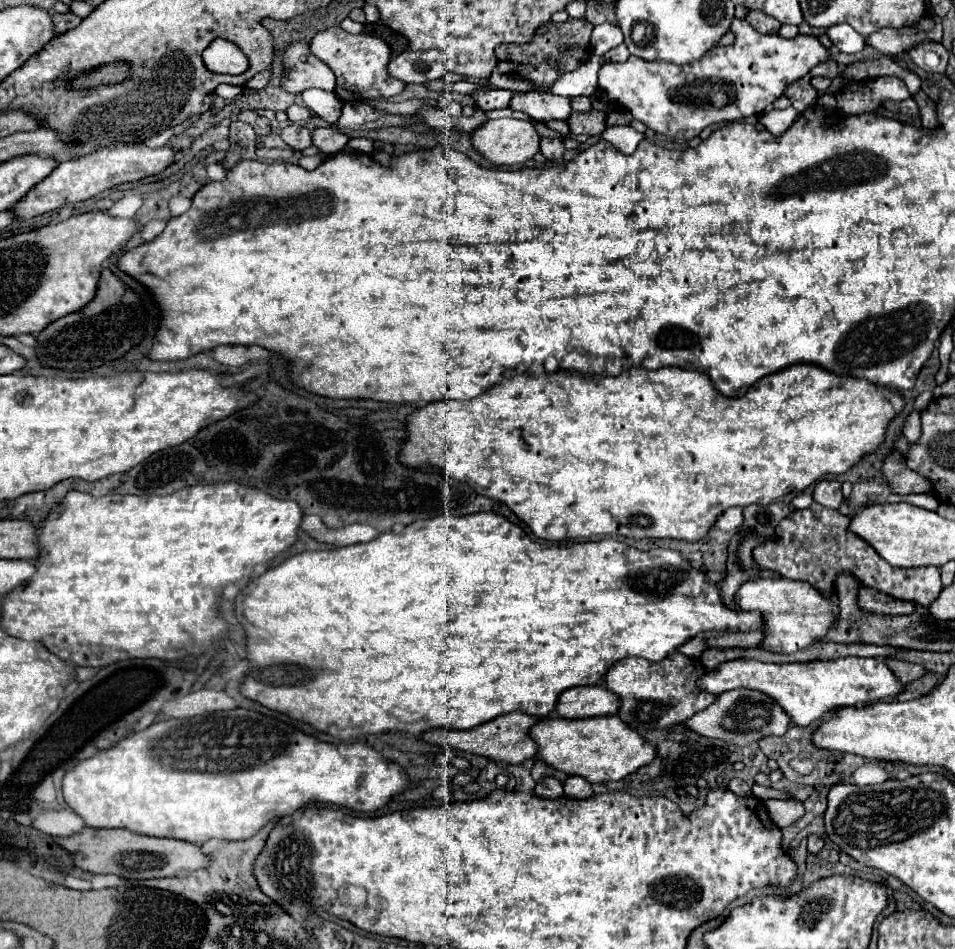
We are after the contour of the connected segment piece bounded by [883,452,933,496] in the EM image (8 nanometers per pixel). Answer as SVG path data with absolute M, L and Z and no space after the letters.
M893 452L885 460L883 476L885 476L885 484L887 484L891 494L899 494L899 496L905 496L905 494L933 494L933 484L925 476L909 470L905 466L901 454L897 454L897 452Z

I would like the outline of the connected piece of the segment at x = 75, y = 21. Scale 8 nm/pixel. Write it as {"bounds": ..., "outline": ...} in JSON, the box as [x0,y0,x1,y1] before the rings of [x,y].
{"bounds":[53,14,81,34],"outline":[[[53,14],[53,18],[55,18],[57,34],[65,34],[67,30],[71,30],[71,28],[81,24],[81,18],[75,16],[75,14]]]}

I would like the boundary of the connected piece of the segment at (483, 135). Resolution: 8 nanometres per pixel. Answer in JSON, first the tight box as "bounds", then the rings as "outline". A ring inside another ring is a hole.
{"bounds":[471,118,541,164],"outline":[[[517,118],[487,120],[471,132],[473,148],[493,164],[521,164],[539,152],[541,136],[531,122]]]}

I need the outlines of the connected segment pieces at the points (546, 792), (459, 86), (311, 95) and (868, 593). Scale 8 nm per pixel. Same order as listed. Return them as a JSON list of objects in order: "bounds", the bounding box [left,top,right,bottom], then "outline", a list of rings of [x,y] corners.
[{"bounds":[535,776,563,798],"outline":[[[545,776],[541,782],[537,782],[535,794],[541,798],[559,798],[563,796],[563,784],[553,776]]]},{"bounds":[449,82,511,110],"outline":[[[457,82],[457,84],[449,84],[449,88],[453,92],[465,94],[469,96],[477,108],[481,110],[495,110],[495,108],[507,108],[509,100],[511,100],[511,92],[509,90],[499,90],[499,88],[485,88],[483,84],[473,84],[473,82]]]},{"bounds":[301,88,341,124],"outline":[[[309,88],[301,94],[303,102],[307,108],[311,108],[317,116],[321,116],[325,122],[333,124],[339,120],[341,116],[341,102],[335,94],[325,94],[323,90],[317,90],[317,88]]]},{"bounds":[857,586,915,614],"outline":[[[861,586],[857,596],[857,606],[865,614],[909,614],[913,612],[911,608],[915,608],[915,602],[895,600],[895,598],[889,598],[887,594]]]}]

